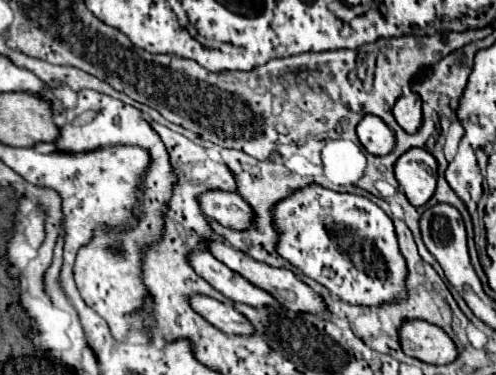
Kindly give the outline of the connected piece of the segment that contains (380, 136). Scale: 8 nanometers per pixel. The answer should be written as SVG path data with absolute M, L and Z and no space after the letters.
M365 115L357 125L357 137L371 155L387 155L395 145L393 131L375 115Z

